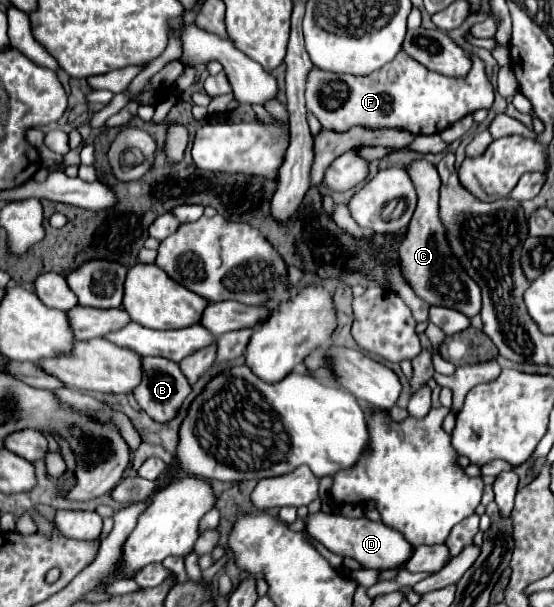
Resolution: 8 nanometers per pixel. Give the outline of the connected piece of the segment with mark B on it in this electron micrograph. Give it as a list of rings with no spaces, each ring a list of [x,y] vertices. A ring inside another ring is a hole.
[[[144,357],[142,371],[144,379],[134,391],[138,405],[158,423],[172,421],[192,391],[178,363],[164,357]]]

